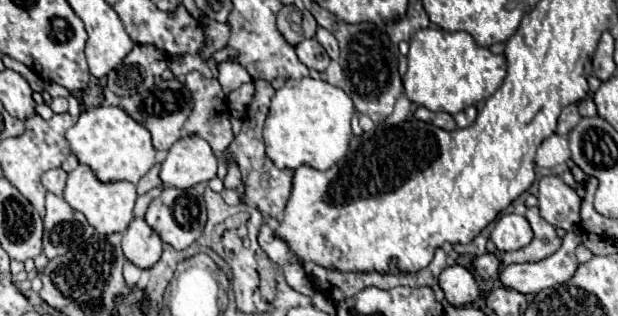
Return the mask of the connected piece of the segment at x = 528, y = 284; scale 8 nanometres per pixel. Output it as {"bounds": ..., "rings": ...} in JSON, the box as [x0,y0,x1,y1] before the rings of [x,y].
{"bounds":[500,231,580,293],"rings":[[[566,231],[562,237],[562,245],[550,257],[536,261],[536,263],[522,263],[522,265],[506,265],[500,271],[500,281],[508,289],[516,289],[518,293],[540,293],[552,285],[568,281],[576,271],[576,257],[574,249],[580,243],[580,231]]]}

